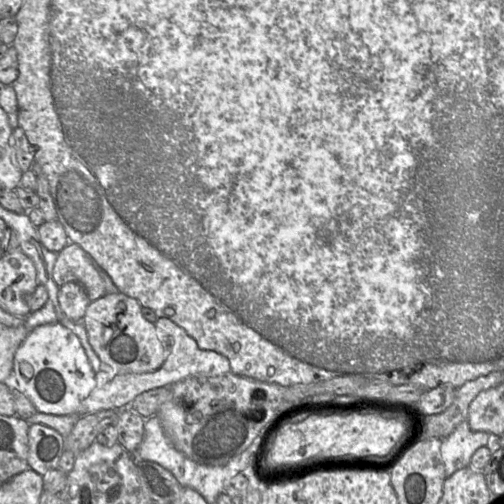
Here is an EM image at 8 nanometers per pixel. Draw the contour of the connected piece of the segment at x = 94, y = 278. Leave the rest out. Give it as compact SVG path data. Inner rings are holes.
M70 242L57 255L53 279L59 287L68 282L80 283L94 301L106 294L98 268L79 245Z

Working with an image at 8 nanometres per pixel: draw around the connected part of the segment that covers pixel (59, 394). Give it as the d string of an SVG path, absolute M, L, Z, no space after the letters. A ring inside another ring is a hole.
M60 323L41 325L29 331L14 355L13 375L17 389L33 403L36 410L53 415L76 414L80 403L96 386L96 373L78 336ZM22 362L29 363L33 369L30 379L20 372Z

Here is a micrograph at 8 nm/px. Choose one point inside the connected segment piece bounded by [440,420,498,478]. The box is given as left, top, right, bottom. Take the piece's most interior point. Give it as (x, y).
(457, 449)

